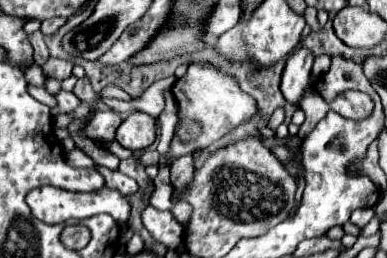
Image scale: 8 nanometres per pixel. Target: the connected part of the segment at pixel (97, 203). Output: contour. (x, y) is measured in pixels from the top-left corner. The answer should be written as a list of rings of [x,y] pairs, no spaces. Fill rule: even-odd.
[[[38,187],[34,191],[28,193],[26,203],[30,205],[32,213],[46,223],[64,223],[68,219],[86,219],[92,215],[100,215],[100,213],[110,213],[114,217],[114,221],[124,227],[128,223],[130,217],[130,203],[126,201],[126,197],[120,191],[102,187],[98,191],[92,193],[72,193],[72,191],[64,191],[64,189],[56,189],[56,187]]]

